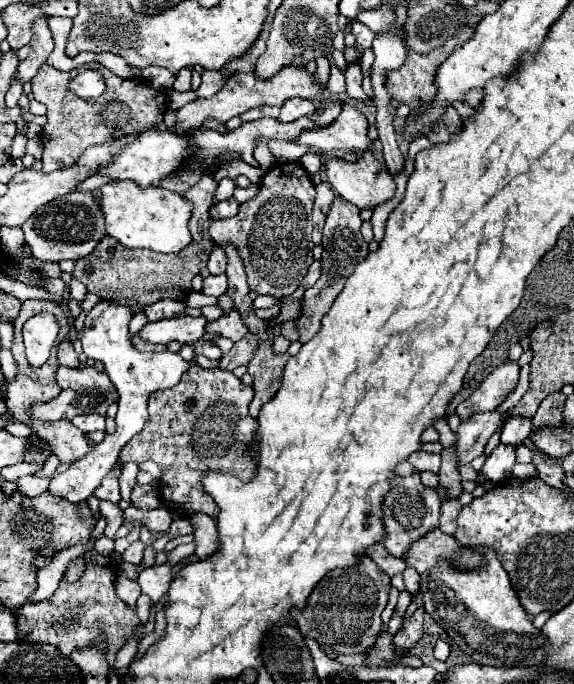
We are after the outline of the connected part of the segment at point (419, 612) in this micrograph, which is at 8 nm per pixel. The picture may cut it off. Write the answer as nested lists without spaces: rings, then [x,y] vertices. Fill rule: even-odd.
[[[417,608],[413,616],[403,618],[403,626],[395,634],[395,646],[399,650],[411,650],[423,638],[423,608]]]

